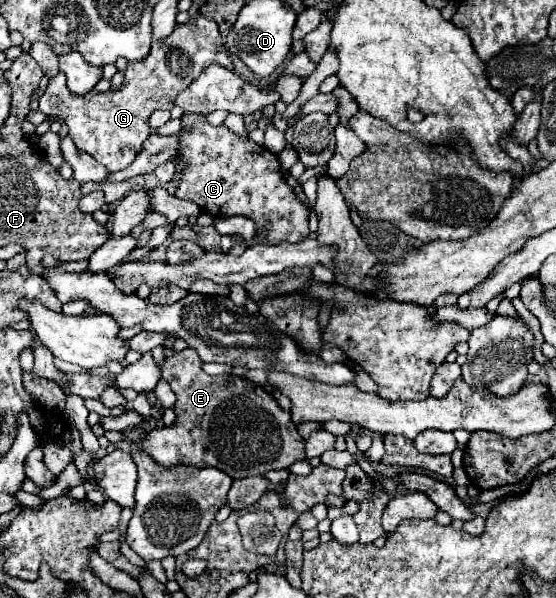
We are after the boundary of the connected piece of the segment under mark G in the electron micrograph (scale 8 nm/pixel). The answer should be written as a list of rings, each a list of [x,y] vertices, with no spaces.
[[[196,18],[188,24],[176,26],[174,32],[162,42],[152,42],[152,50],[142,62],[128,62],[124,82],[118,90],[92,90],[86,96],[70,94],[70,90],[66,90],[64,74],[58,73],[40,96],[40,110],[48,116],[62,118],[70,128],[70,138],[82,152],[90,154],[110,172],[124,170],[134,161],[142,142],[151,135],[149,118],[154,110],[172,108],[178,92],[198,78],[210,64],[220,64],[226,70],[234,70],[232,60],[224,50],[218,24],[208,18]]]

